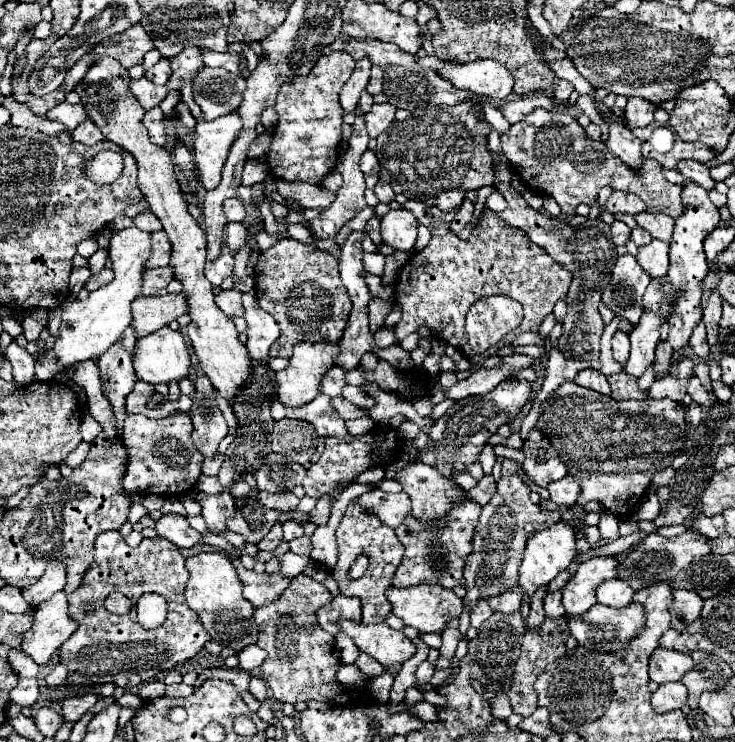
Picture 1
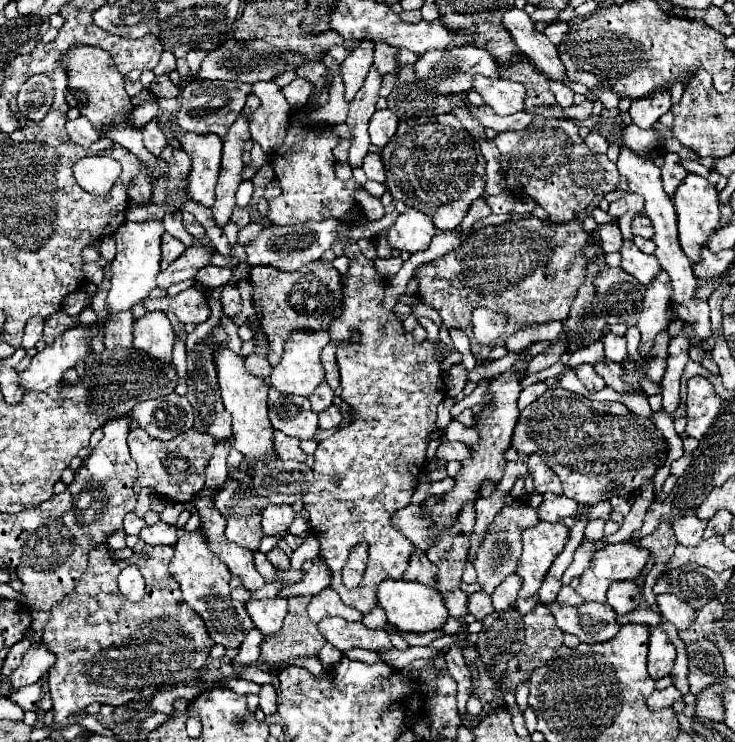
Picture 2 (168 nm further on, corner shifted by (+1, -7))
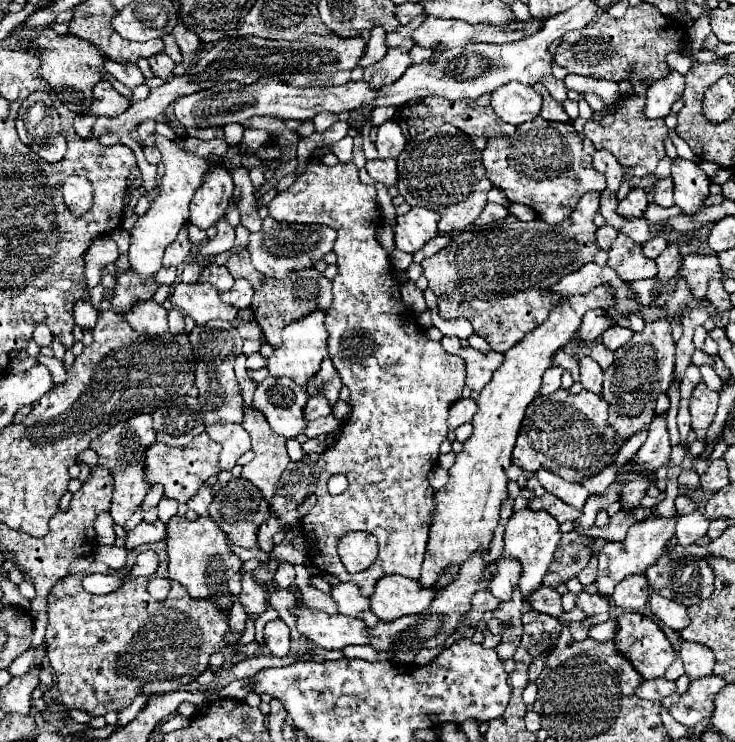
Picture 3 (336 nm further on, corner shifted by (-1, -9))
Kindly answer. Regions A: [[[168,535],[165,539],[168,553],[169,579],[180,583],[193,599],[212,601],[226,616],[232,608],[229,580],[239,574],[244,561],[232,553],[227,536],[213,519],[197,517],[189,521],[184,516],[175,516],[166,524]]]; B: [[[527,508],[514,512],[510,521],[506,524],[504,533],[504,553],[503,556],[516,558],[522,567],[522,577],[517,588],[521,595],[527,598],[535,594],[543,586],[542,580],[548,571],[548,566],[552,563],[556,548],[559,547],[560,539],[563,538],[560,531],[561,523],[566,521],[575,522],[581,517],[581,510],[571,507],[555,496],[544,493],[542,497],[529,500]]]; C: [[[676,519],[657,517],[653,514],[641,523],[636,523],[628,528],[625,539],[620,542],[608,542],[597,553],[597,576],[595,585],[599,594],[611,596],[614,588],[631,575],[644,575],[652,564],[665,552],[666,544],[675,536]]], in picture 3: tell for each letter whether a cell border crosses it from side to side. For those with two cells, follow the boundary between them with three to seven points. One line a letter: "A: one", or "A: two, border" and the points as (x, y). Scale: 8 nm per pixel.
A: one
B: two, border (527, 508), (546, 511), (560, 524)
C: one

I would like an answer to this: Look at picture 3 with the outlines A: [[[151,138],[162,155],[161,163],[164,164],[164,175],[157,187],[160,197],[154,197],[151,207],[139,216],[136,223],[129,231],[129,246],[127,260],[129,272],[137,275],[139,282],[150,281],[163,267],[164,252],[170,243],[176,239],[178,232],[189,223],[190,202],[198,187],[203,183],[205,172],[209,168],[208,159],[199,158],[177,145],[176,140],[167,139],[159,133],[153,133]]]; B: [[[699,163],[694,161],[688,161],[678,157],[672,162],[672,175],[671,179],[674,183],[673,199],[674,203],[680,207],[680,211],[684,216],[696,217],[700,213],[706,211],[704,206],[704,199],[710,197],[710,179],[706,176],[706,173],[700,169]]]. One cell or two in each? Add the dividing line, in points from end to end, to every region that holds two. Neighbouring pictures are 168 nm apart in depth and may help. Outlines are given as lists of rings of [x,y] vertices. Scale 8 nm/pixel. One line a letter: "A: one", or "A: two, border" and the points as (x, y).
A: one
B: one

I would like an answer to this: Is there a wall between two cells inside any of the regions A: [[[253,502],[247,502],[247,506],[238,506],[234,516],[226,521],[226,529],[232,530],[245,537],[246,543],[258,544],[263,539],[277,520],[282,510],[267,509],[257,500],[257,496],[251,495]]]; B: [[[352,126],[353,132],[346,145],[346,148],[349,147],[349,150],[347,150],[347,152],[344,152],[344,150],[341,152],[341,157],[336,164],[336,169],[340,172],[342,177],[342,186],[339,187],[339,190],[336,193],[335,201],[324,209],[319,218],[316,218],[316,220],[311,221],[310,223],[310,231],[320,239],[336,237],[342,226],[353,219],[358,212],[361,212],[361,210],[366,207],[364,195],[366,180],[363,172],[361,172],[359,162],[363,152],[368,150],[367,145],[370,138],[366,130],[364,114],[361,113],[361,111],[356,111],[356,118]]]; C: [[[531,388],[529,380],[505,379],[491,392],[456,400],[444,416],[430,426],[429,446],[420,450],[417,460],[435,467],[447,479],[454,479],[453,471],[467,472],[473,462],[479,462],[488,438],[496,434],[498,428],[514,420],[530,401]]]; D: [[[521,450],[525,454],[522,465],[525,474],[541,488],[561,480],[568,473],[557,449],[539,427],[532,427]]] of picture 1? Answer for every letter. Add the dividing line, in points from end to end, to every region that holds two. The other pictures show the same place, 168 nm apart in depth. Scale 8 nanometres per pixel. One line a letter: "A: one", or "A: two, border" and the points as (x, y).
A: one
B: one
C: one
D: one

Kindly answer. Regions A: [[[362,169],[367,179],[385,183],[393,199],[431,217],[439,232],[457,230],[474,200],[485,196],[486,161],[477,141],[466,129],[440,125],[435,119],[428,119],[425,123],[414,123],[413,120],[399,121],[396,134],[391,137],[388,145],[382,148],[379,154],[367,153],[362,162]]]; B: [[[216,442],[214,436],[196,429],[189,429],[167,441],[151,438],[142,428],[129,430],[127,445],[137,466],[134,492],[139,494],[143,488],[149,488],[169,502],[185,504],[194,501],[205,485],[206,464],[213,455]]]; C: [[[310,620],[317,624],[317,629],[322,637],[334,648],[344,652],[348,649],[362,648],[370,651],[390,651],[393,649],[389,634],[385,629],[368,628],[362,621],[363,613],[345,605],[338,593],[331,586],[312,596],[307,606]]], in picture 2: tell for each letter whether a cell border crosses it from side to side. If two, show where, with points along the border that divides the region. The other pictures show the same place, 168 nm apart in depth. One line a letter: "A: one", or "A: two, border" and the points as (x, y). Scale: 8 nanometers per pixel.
A: two, border (378, 154), (381, 156), (385, 170), (385, 182)
B: one
C: two, border (361, 620), (347, 620), (341, 616), (334, 615), (322, 617), (316, 623)

